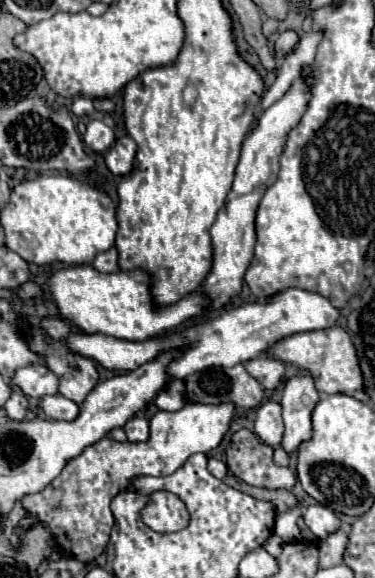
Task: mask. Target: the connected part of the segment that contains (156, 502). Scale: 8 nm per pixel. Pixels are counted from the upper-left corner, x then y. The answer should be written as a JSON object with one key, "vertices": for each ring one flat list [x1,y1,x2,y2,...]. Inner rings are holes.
{"vertices":[[156,491,150,493,148,505,142,509,142,521,150,529,154,529,154,531,178,531,178,529,182,529,182,527,188,525,190,515,188,515,186,507,182,505,182,501,176,495,166,491]]}

